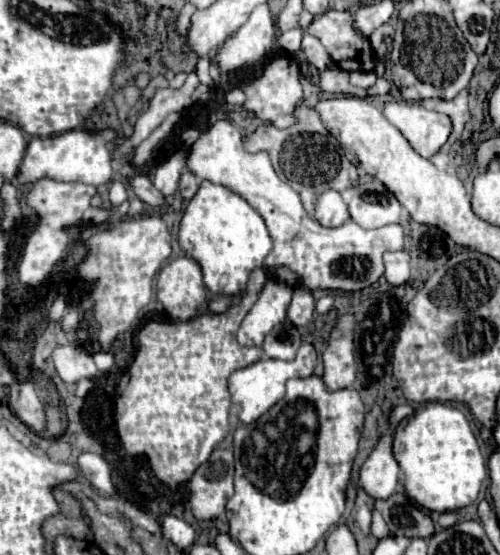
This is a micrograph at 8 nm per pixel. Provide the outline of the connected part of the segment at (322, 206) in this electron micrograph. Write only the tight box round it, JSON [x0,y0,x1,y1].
[314,191,350,227]

